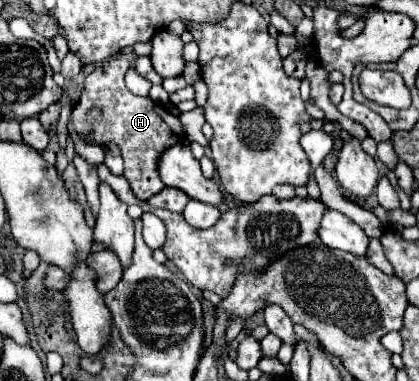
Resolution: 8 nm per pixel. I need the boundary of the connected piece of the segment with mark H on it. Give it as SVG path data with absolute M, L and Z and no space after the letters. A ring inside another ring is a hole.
M109 58L103 64L99 64L91 74L87 74L83 82L83 92L79 102L73 108L71 124L75 132L79 132L89 144L117 144L123 160L125 160L125 178L131 184L133 194L139 200L149 200L153 194L161 192L165 184L159 178L159 158L161 154L175 146L179 140L185 138L183 124L179 118L175 118L167 108L161 108L157 102L153 102L149 96L135 96L125 86L125 72L129 68L129 62L125 58ZM91 106L103 108L103 118L95 124L85 122L85 114Z

